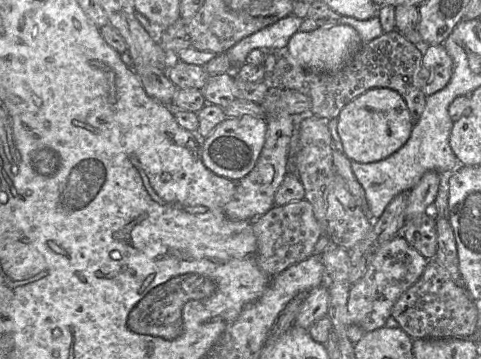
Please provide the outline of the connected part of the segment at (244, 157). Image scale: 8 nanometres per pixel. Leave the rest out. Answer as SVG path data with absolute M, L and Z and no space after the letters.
M225 116L205 138L201 139L203 164L216 175L234 182L240 180L254 167L264 143L266 129L264 116Z

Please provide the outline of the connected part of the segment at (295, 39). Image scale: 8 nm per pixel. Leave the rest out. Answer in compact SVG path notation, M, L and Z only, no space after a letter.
M323 25L312 31L297 31L289 39L285 52L307 71L328 73L344 67L363 44L357 31L350 25Z

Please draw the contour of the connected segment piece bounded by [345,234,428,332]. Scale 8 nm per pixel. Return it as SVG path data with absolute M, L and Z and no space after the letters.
M401 234L383 242L372 255L364 275L350 288L345 306L345 325L357 326L364 332L383 327L391 316L394 304L417 281L427 261Z

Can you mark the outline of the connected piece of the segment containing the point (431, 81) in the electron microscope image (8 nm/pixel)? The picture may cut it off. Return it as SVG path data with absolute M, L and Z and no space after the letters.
M444 45L423 47L421 70L419 72L420 88L426 96L443 89L453 72L453 60Z

